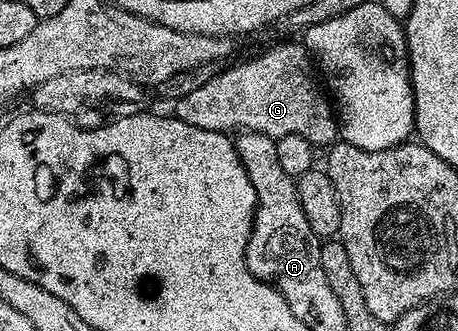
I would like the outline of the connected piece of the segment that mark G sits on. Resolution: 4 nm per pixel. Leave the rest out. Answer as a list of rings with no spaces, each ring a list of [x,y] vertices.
[[[287,41],[279,42],[277,47],[244,63],[232,62],[227,65],[232,67],[224,71],[222,68],[212,79],[205,81],[201,89],[193,89],[193,93],[174,100],[175,118],[197,125],[197,129],[224,133],[256,131],[274,140],[296,134],[305,137],[316,148],[330,148],[340,138],[332,100],[325,94],[313,60],[302,42],[283,42]]]

